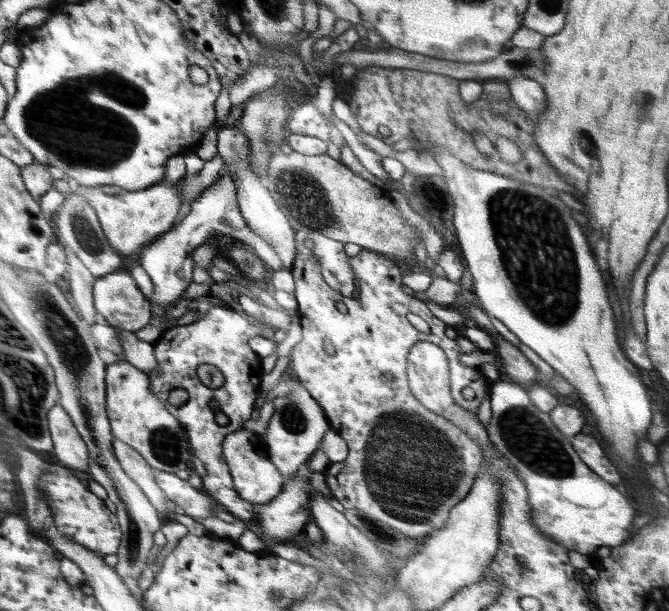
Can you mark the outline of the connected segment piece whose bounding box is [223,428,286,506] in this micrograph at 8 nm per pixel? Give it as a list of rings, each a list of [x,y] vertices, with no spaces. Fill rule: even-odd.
[[[239,428],[226,436],[225,443],[223,444],[223,455],[229,466],[230,474],[233,478],[233,485],[237,490],[238,496],[250,502],[253,506],[258,506],[273,500],[282,490],[286,479],[278,472],[278,469],[268,458],[258,456],[248,446],[252,446],[248,442],[248,430]],[[248,454],[250,454],[250,460],[248,460]]]

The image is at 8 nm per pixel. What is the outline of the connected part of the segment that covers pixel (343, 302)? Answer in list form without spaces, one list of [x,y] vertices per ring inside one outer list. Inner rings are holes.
[[[298,234],[298,258],[294,260],[290,272],[295,280],[294,296],[298,301],[297,314],[302,326],[302,339],[291,350],[289,374],[296,377],[324,409],[329,419],[329,428],[347,442],[347,457],[342,462],[330,464],[323,471],[327,485],[333,498],[344,509],[365,512],[406,536],[416,538],[432,530],[440,530],[449,519],[450,510],[470,492],[475,478],[484,468],[485,458],[483,450],[461,428],[428,410],[411,393],[406,373],[408,353],[414,344],[422,341],[440,347],[449,363],[450,388],[454,402],[475,415],[492,382],[479,372],[479,368],[466,367],[460,363],[463,352],[456,339],[450,339],[444,334],[447,325],[433,315],[424,301],[418,301],[402,291],[403,275],[395,260],[366,249],[357,257],[348,258],[357,287],[354,295],[348,298],[322,282],[320,263],[314,253],[310,256],[312,246],[314,245],[310,240],[302,242]],[[408,312],[418,314],[426,320],[431,333],[422,333],[410,325],[406,319]],[[464,388],[472,388],[472,400],[464,399]]]

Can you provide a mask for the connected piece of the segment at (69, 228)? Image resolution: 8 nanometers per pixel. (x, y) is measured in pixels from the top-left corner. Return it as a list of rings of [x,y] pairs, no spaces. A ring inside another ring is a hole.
[[[66,194],[66,198],[57,211],[56,226],[58,226],[58,243],[74,252],[84,267],[95,277],[106,276],[120,268],[122,260],[119,254],[110,247],[96,211],[82,195]]]

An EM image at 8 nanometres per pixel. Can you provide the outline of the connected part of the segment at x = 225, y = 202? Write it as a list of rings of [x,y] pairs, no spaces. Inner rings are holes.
[[[222,169],[221,177],[205,188],[205,191],[191,203],[190,212],[170,231],[158,236],[152,243],[140,249],[139,263],[148,273],[154,285],[154,294],[150,296],[151,306],[168,306],[184,293],[192,282],[192,270],[194,270],[194,260],[191,259],[194,250],[202,244],[210,242],[216,236],[228,236],[242,241],[246,247],[253,250],[256,257],[264,261],[270,268],[280,270],[284,268],[276,252],[260,240],[258,236],[252,234],[252,230],[246,226],[244,217],[241,215],[237,201],[236,185],[232,180],[229,170]]]

